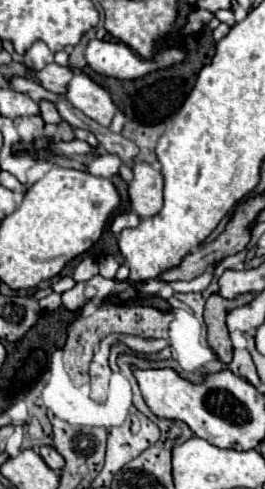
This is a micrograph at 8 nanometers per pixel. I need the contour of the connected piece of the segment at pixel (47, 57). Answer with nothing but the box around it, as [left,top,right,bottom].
[23,42,53,70]

